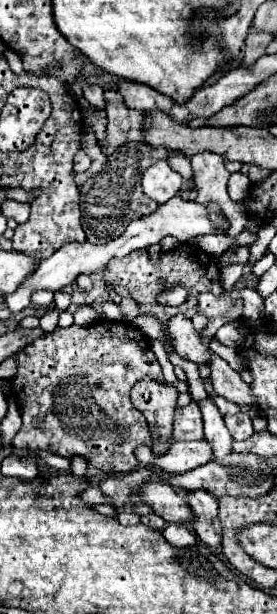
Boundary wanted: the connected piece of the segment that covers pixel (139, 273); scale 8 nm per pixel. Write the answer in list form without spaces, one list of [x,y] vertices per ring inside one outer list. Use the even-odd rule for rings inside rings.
[[[180,244],[178,248],[174,248],[172,252],[162,252],[162,260],[158,266],[154,266],[148,260],[148,252],[146,250],[134,250],[134,254],[128,254],[126,258],[114,260],[110,262],[110,266],[106,266],[104,272],[104,280],[116,290],[116,294],[120,296],[132,296],[138,304],[140,304],[140,314],[154,314],[156,318],[160,318],[166,324],[166,318],[170,318],[170,314],[178,314],[182,310],[194,308],[198,304],[196,296],[200,292],[214,292],[218,294],[218,290],[222,290],[220,284],[220,270],[216,266],[216,260],[208,254],[204,254],[198,246],[190,246],[190,244]],[[182,286],[190,292],[190,298],[180,304],[180,306],[164,306],[156,300],[156,296],[162,290],[170,290]]]

